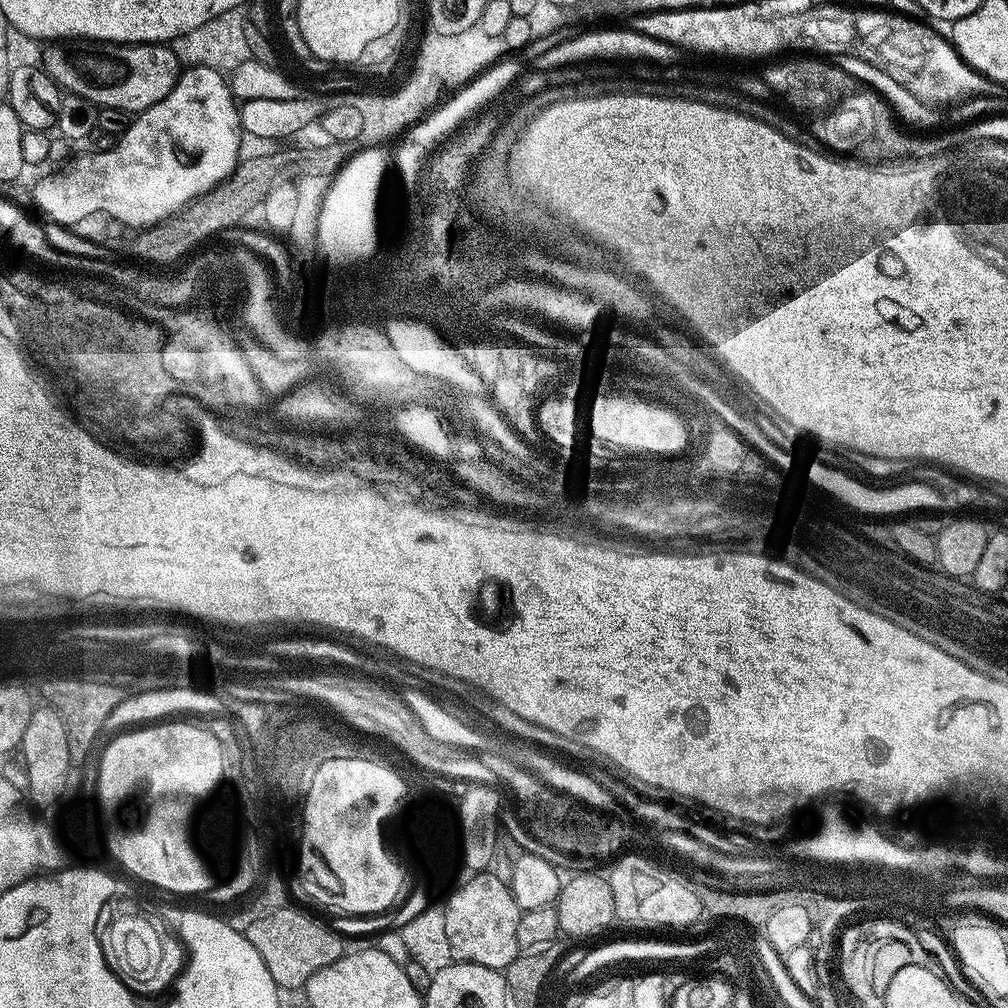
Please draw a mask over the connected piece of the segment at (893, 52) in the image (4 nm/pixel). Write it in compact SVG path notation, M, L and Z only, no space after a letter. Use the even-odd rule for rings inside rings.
M832 4L832 39L834 57L845 58L856 42L864 48L876 46L874 61L881 69L891 73L899 85L906 86L915 97L933 106L952 106L961 98L974 96L995 96L997 81L981 72L975 72L956 52L951 39L931 28L923 19L912 19L893 10L861 8L848 4Z

